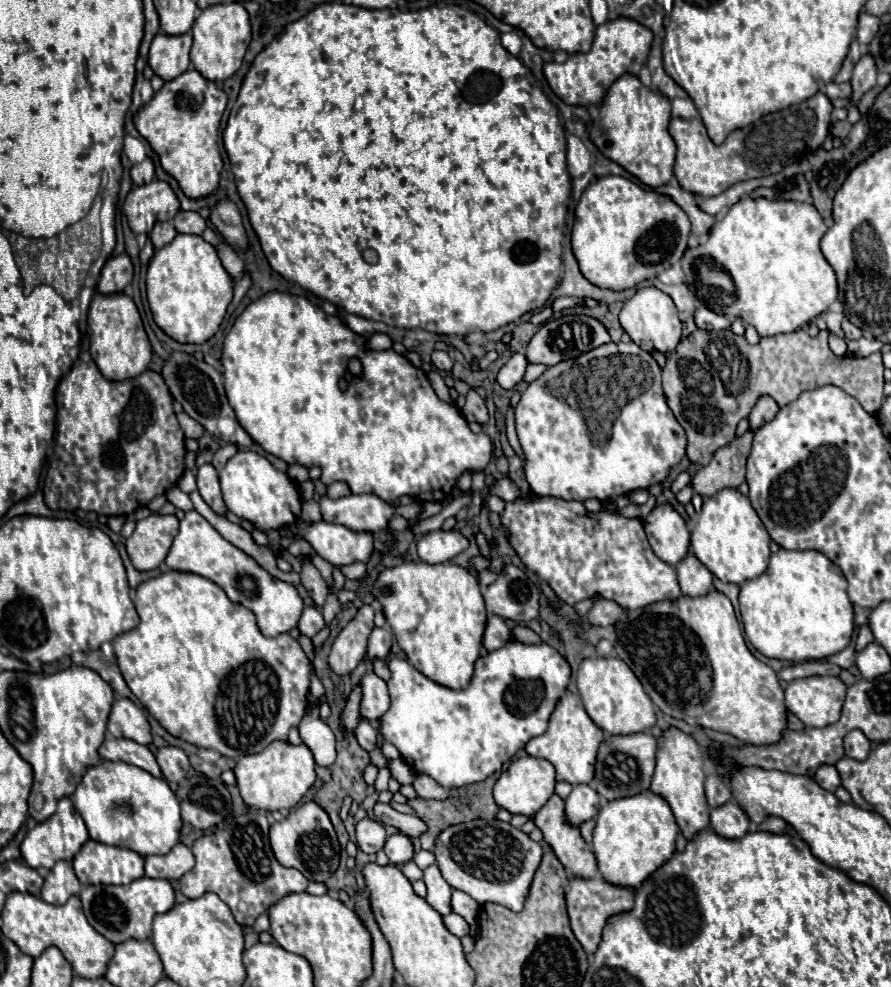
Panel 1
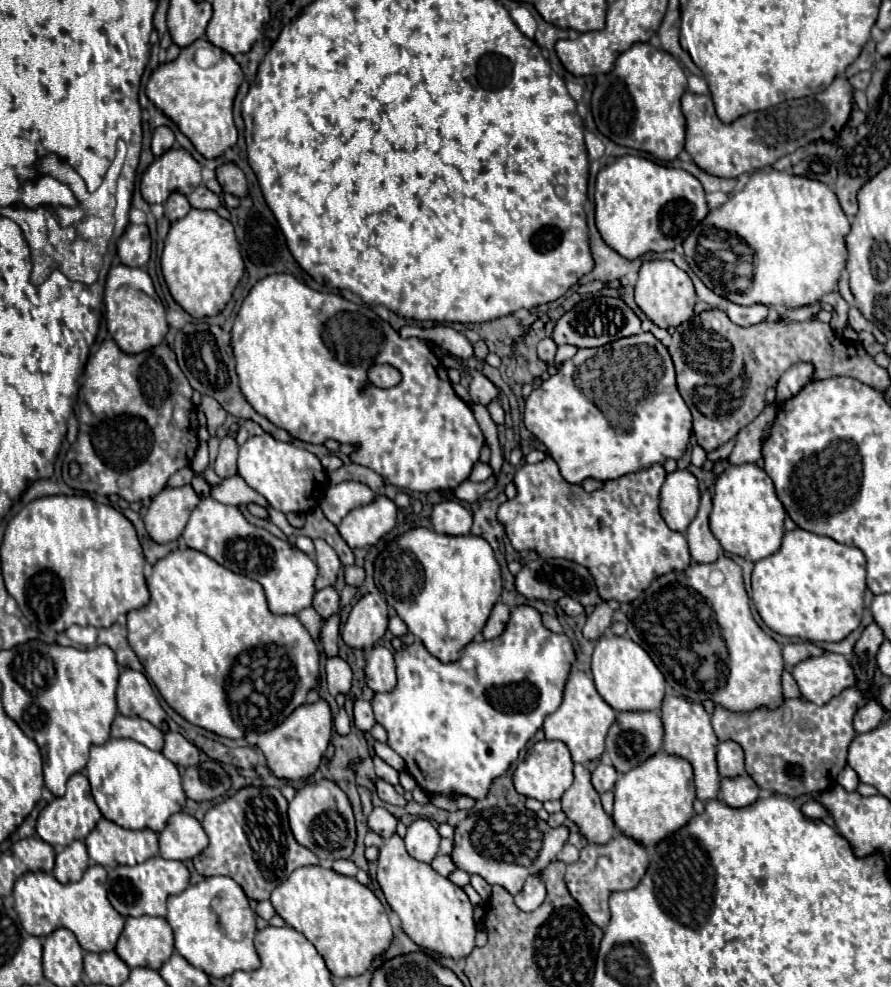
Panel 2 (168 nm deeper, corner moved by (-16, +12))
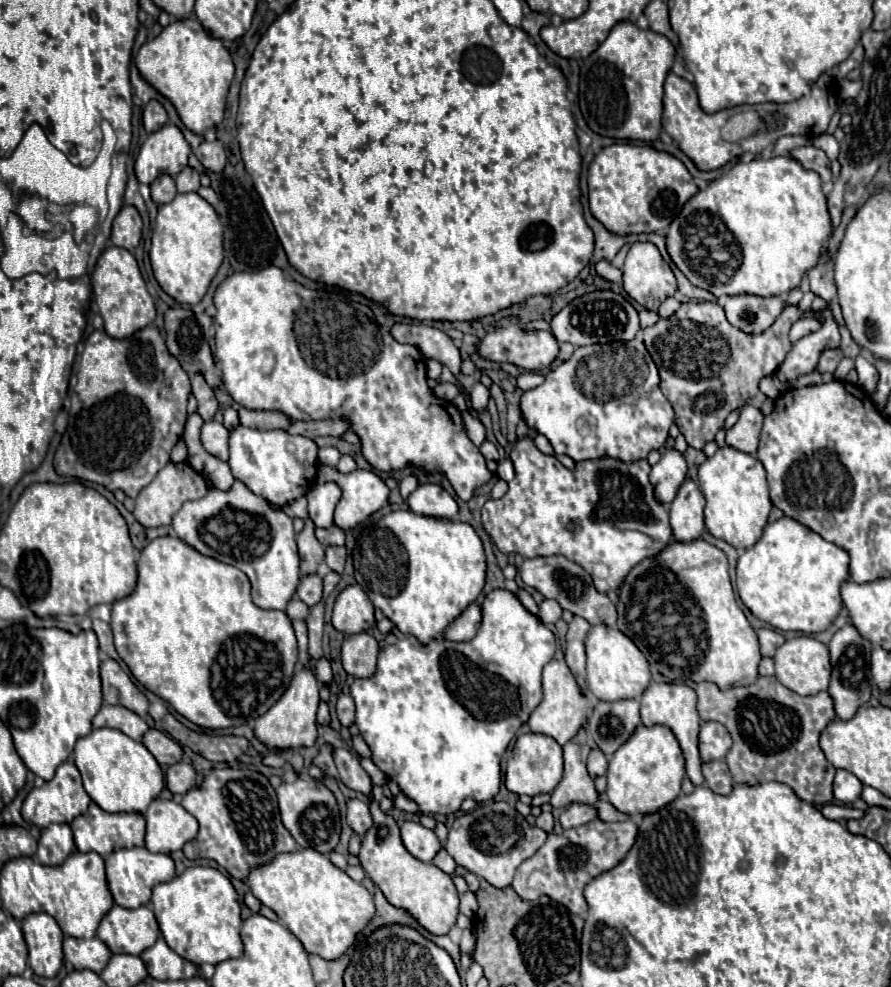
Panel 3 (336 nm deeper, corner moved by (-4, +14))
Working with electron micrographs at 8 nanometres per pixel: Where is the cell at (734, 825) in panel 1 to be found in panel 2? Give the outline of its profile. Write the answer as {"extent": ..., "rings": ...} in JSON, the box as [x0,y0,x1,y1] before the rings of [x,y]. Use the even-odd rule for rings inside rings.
{"extent":[718,775,760,807],"rings":[[[740,775],[734,779],[720,779],[718,799],[724,799],[730,807],[744,807],[744,803],[752,803],[752,799],[760,797],[760,787],[748,777]]]}

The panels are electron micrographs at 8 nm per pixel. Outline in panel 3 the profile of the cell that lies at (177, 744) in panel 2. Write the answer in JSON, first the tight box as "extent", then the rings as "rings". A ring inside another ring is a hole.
{"extent":[142,729,182,765],"rings":[[[150,729],[144,739],[142,739],[144,747],[154,755],[154,759],[160,765],[174,765],[178,761],[182,761],[182,747],[180,743],[176,743],[172,737],[168,737],[166,733],[158,731],[158,729]]]}

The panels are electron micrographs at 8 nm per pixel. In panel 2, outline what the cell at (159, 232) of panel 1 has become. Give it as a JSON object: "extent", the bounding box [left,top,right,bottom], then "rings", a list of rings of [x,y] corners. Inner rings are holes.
{"extent":[164,193,190,223],"rings":[[[172,193],[164,203],[164,215],[174,223],[190,211],[190,203],[182,193]]]}

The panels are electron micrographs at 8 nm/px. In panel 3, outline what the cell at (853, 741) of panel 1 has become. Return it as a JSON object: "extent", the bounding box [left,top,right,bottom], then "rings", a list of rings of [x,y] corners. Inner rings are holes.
{"extent":[828,623,872,721],"rings":[[[848,623],[842,627],[842,631],[836,631],[832,641],[828,643],[830,649],[830,661],[832,661],[832,679],[830,679],[830,687],[828,693],[834,699],[834,707],[836,707],[836,715],[842,721],[848,721],[856,715],[856,711],[868,703],[870,699],[870,691],[872,691],[872,677],[870,677],[870,641],[860,637],[858,629]]]}

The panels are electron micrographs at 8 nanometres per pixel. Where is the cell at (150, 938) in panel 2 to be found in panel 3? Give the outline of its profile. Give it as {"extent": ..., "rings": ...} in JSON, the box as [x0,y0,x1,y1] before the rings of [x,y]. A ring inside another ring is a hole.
{"extent":[98,905,160,955],"rings":[[[114,905],[98,927],[98,939],[102,939],[112,953],[140,955],[148,945],[154,945],[160,937],[160,927],[150,907],[124,909]]]}

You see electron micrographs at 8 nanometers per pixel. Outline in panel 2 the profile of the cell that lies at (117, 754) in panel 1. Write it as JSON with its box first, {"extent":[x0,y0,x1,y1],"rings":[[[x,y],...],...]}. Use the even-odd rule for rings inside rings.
{"extent":[112,715,164,751],"rings":[[[118,715],[112,723],[112,737],[128,737],[154,751],[162,751],[164,747],[162,731],[154,727],[150,721],[140,719],[140,717]]]}

